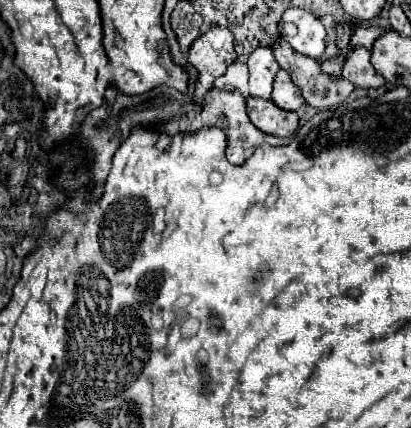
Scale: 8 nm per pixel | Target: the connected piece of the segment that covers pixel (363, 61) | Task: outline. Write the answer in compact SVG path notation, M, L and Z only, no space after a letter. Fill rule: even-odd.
M355 49L355 53L351 53L351 57L345 59L343 77L351 81L357 89L377 89L385 85L383 77L375 73L369 59L371 59L371 53L367 49Z

